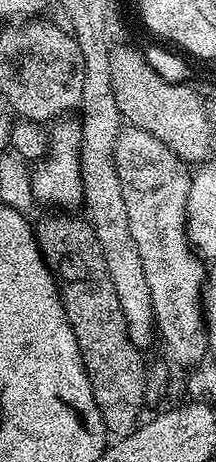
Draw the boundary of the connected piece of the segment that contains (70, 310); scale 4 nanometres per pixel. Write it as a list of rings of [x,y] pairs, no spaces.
[[[49,212],[35,226],[37,246],[46,262],[66,262],[73,279],[60,287],[61,303],[67,312],[71,332],[75,332],[75,344],[79,344],[79,356],[99,408],[106,431],[114,439],[125,438],[137,429],[142,421],[141,410],[146,409],[144,388],[147,362],[142,351],[131,344],[127,336],[127,320],[119,308],[119,298],[105,271],[101,249],[92,226],[84,217],[76,218],[73,212]]]

